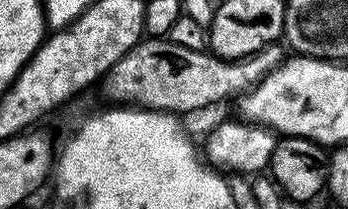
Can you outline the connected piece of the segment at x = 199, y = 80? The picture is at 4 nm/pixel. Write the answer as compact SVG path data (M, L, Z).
M144 38L125 58L107 71L101 86L107 91L108 101L119 106L138 106L156 112L184 114L219 104L222 100L238 98L260 84L271 71L282 64L285 52L278 43L270 44L240 60L223 60L210 50L198 52L166 38Z

